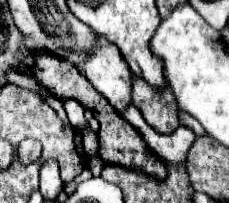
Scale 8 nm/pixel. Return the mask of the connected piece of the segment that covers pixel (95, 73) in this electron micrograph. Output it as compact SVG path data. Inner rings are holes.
M98 38L92 56L80 66L80 72L118 112L132 104L132 72L120 50L106 38Z

